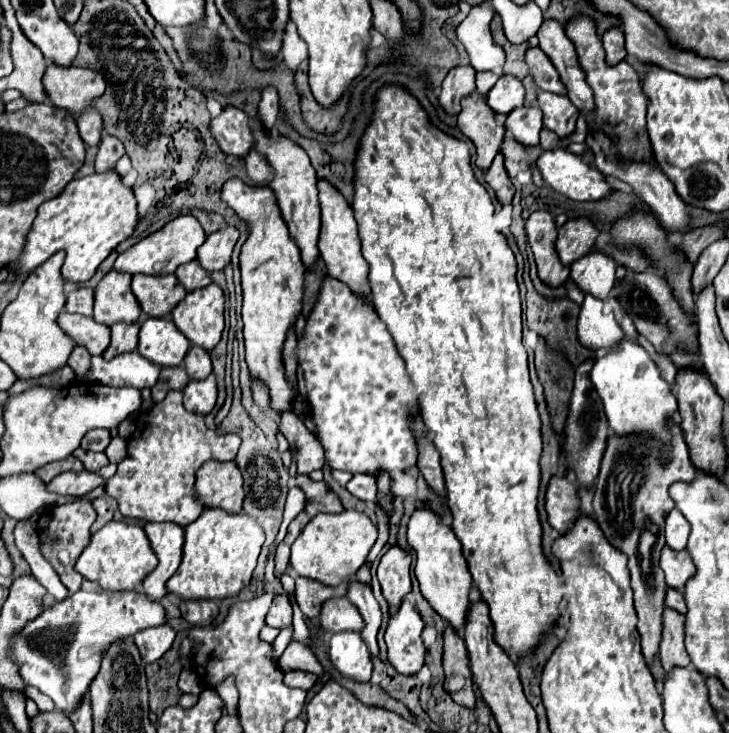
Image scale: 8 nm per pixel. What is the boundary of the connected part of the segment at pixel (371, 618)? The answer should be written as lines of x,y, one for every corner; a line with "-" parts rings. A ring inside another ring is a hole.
356,579
348,581
348,595
346,595
362,613
366,627
362,629
362,639
366,641
368,649
372,655
378,653
378,643
376,643
376,635
380,629
380,621
382,621
382,613
378,607
378,601
372,595
372,587
368,583
360,583

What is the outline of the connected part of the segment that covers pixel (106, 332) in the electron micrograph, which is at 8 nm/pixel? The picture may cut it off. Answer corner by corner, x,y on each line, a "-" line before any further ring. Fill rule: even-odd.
62,311
58,325
68,337
74,339
76,345
86,347
92,355
102,355
110,343
110,327
96,323
92,317

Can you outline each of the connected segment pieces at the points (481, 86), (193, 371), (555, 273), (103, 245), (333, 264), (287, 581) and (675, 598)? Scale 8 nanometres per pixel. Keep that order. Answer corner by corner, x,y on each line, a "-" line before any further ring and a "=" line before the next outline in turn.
482,71
482,73
478,73
476,75
476,85
478,85
478,93
482,93
482,95
486,95
488,93
488,89
492,89
492,85
498,81
498,73
494,73
494,71
=
192,345
188,349
188,357
184,357
184,367
190,379
204,379
212,373
212,363
208,351
=
534,211
526,221
526,235
538,265
540,279
554,287
562,285
570,275
570,267
562,265
556,253
554,243
558,229
552,215
548,211
=
116,169
72,179
58,197
40,205
38,217
34,219
34,225
26,239
26,247
16,265
18,277
26,277
32,269
38,267
38,263
44,263
50,255
64,249
64,279
84,283
96,273
98,265
110,255
110,251
134,233
138,221
140,215
134,189
124,185
=
318,179
318,191
320,191
320,209
322,209
322,229
320,229
318,251
320,251
320,257
324,259
324,263
328,267
328,275
348,283
348,287
354,293
370,297
368,263
362,257
358,223
354,219
354,213
352,213
348,201
344,199
344,195
334,185
328,185
328,181
=
289,563
284,574
280,578
284,592
286,595
288,595
290,601
292,600
292,595
294,595
294,588
295,588
295,580
290,576
291,570
292,570
292,566
=
668,589
666,593
666,607
672,607
680,613
686,611
686,603
684,603
684,597
682,597
682,591
680,589

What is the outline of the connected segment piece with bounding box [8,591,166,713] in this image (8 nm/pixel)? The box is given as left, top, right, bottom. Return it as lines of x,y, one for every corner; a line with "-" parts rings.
76,591
64,601
54,603
52,609
44,609
24,629
12,635
8,655
16,661
26,685
38,687
54,701
56,709
68,713
88,693
88,685
96,677
100,659
112,641
162,623
166,623
164,607
138,591

